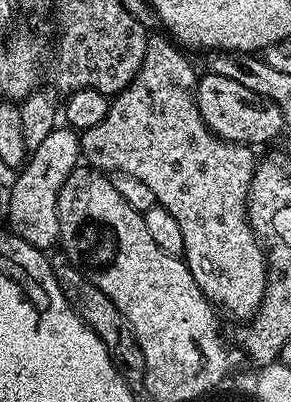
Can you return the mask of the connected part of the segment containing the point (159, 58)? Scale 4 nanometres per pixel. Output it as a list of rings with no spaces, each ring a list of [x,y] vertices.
[[[150,38],[147,45],[147,53],[143,53],[143,65],[139,69],[139,73],[131,81],[131,85],[127,85],[125,90],[120,91],[110,102],[107,109],[107,117],[103,117],[103,121],[99,121],[99,125],[91,125],[91,129],[80,132],[81,140],[81,158],[90,167],[96,167],[97,170],[106,173],[127,173],[131,177],[136,177],[139,181],[144,181],[151,189],[151,193],[155,193],[157,198],[157,206],[167,209],[167,213],[171,213],[171,217],[175,217],[175,221],[179,221],[179,230],[183,233],[183,256],[185,264],[189,267],[191,277],[195,277],[195,281],[199,285],[199,289],[214,304],[226,307],[231,314],[242,321],[249,321],[256,314],[260,307],[260,303],[265,300],[265,281],[267,268],[267,255],[263,250],[262,244],[256,235],[253,234],[251,225],[249,224],[249,214],[247,213],[245,202],[247,201],[247,193],[251,189],[251,181],[253,180],[253,171],[257,168],[258,160],[253,159],[254,148],[243,143],[226,143],[220,139],[211,128],[203,121],[203,117],[197,108],[197,80],[198,72],[193,72],[193,67],[189,64],[189,59],[184,50],[176,42],[170,41],[168,38],[157,39]]]

